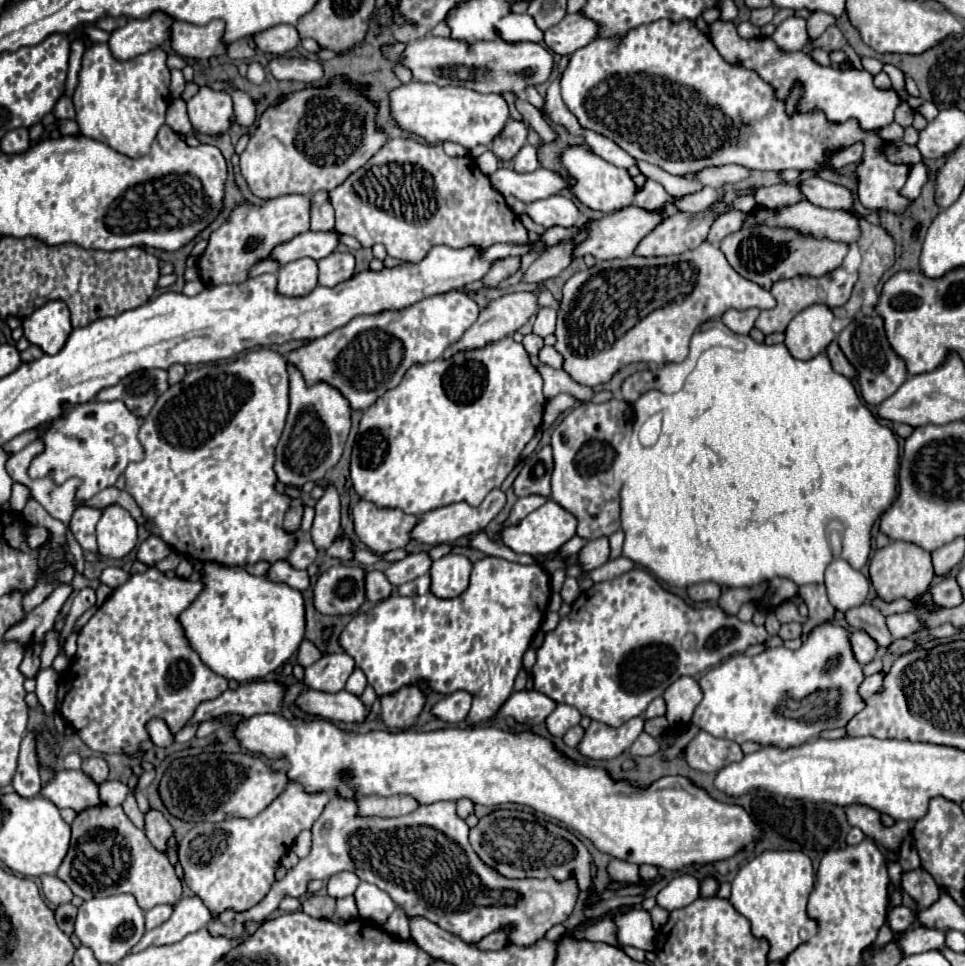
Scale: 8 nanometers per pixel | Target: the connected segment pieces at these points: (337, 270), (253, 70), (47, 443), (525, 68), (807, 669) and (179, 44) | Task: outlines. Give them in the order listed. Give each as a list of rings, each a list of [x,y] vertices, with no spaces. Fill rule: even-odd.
[[[331,252],[319,260],[319,284],[335,286],[355,274],[355,258],[351,252]]]
[[[249,64],[249,70],[247,70],[247,80],[251,84],[261,84],[265,80],[265,68],[261,64]]]
[[[89,400],[89,402],[83,402],[83,404],[63,402],[61,416],[51,420],[49,428],[39,432],[39,440],[43,442],[43,450],[31,460],[31,466],[29,466],[27,474],[33,480],[35,478],[53,478],[53,482],[57,486],[61,486],[69,478],[79,478],[81,484],[77,486],[75,500],[77,502],[87,502],[95,494],[99,494],[101,490],[115,486],[117,478],[125,472],[125,468],[131,462],[143,460],[145,454],[143,454],[143,446],[137,438],[137,432],[139,432],[139,418],[133,412],[129,412],[129,408],[121,400],[113,400],[113,402]]]
[[[423,36],[415,42],[409,42],[405,52],[405,66],[411,68],[413,78],[419,82],[433,82],[437,86],[465,86],[477,92],[513,92],[521,94],[529,86],[545,84],[555,68],[553,52],[535,42],[507,44],[503,40],[489,42],[465,42],[439,36]]]
[[[827,622],[817,626],[799,650],[789,650],[785,646],[779,646],[779,648],[767,648],[757,656],[735,654],[729,656],[719,666],[707,670],[699,678],[703,700],[695,710],[693,722],[699,724],[701,730],[717,738],[735,740],[739,744],[753,740],[765,746],[779,746],[779,748],[799,746],[815,738],[821,730],[843,728],[847,720],[863,708],[863,700],[857,694],[857,686],[863,682],[863,678],[865,676],[861,672],[861,664],[855,660],[851,652],[847,630]]]
[[[211,20],[205,26],[173,22],[171,46],[179,56],[193,60],[223,56],[227,52],[227,44],[223,40],[223,22]]]

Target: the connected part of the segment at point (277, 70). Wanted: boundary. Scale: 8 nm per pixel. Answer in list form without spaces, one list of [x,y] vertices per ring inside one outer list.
[[[275,56],[269,60],[267,68],[277,80],[301,80],[305,84],[313,84],[323,76],[321,64],[305,58]]]

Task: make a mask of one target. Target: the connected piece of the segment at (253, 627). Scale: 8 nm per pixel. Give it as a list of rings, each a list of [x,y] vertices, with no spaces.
[[[203,562],[203,590],[179,616],[183,634],[199,658],[219,676],[237,682],[261,680],[285,664],[305,632],[303,596],[287,584],[253,576],[241,566]]]

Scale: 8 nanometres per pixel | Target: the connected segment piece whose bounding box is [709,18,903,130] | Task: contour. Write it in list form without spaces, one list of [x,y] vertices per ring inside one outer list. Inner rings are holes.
[[[717,18],[715,22],[709,24],[709,36],[725,60],[747,64],[747,68],[759,72],[759,76],[763,76],[763,80],[775,84],[777,96],[783,100],[787,100],[793,82],[801,80],[805,86],[805,94],[797,102],[797,108],[801,112],[821,108],[827,114],[827,120],[831,120],[831,122],[843,122],[847,118],[857,118],[861,128],[875,130],[875,128],[889,126],[895,120],[895,108],[903,102],[895,88],[877,88],[873,84],[873,76],[867,70],[859,70],[859,68],[837,70],[831,66],[821,66],[821,64],[813,62],[805,52],[777,50],[775,42],[765,36],[745,40],[737,34],[737,28],[733,22]]]

